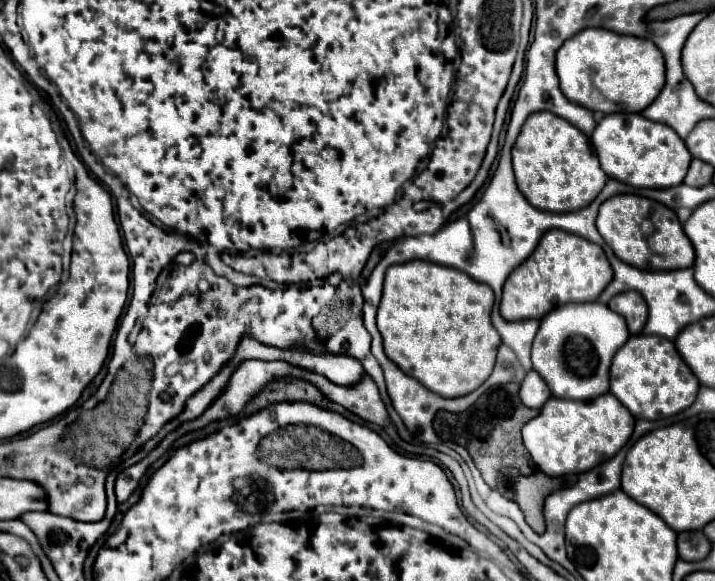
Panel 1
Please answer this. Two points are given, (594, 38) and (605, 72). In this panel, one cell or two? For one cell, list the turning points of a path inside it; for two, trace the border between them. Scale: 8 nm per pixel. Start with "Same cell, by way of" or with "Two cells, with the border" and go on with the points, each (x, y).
Same cell, by way of (602, 55)

